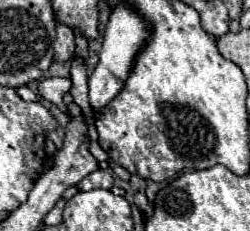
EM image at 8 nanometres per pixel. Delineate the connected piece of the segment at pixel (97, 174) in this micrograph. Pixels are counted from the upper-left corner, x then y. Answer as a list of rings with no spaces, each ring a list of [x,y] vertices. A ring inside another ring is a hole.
[[[94,170],[92,174],[88,174],[86,178],[82,178],[82,182],[78,184],[78,190],[94,190],[94,188],[112,188],[114,178],[110,172],[106,170]]]

